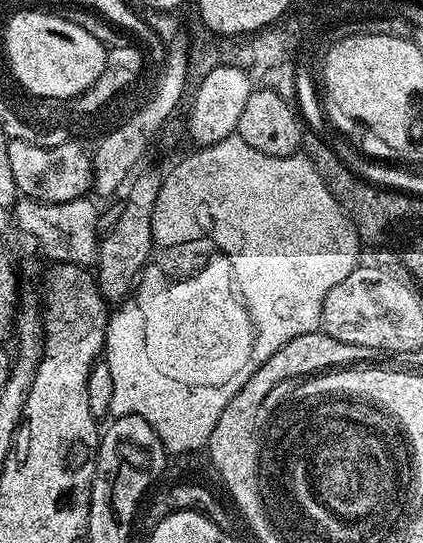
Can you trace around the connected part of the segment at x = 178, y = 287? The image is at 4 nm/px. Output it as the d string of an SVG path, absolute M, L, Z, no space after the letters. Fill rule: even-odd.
M233 135L221 142L208 145L204 148L197 148L197 153L192 153L189 157L184 157L169 173L163 174L164 182L161 189L164 191L164 243L156 245L154 252L148 259L148 264L144 267L144 272L140 274L134 285L134 292L130 299L125 300L119 306L120 309L111 314L108 319L108 334L104 340L104 353L107 354L107 363L110 373L113 375L114 393L111 408L111 416L118 418L122 416L141 416L157 433L159 439L164 444L169 454L174 453L192 453L195 449L203 450L208 444L210 435L214 431L214 427L218 423L218 419L222 416L222 411L226 411L226 403L230 403L230 399L234 399L234 395L238 395L238 391L242 391L244 384L249 381L263 366L278 352L282 347L286 347L286 343L290 343L290 339L298 339L298 335L306 335L307 333L315 333L321 328L320 320L322 319L322 307L326 295L330 295L330 291L334 291L334 287L338 287L338 283L342 283L342 279L346 279L346 275L350 275L350 271L354 271L358 267L361 260L360 249L362 250L362 242L357 234L356 228L352 226L348 216L344 214L344 208L334 199L334 195L326 187L326 183L322 179L322 175L316 170L315 163L312 158L303 152L297 151L290 157L275 157L274 155L262 155L262 151L254 151L254 147L250 147L250 143L246 143L239 135Z

